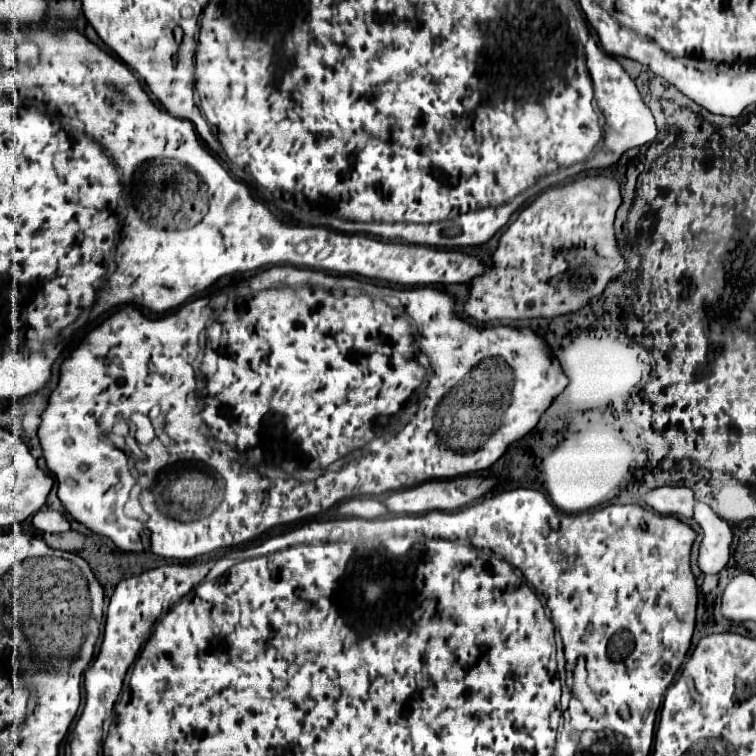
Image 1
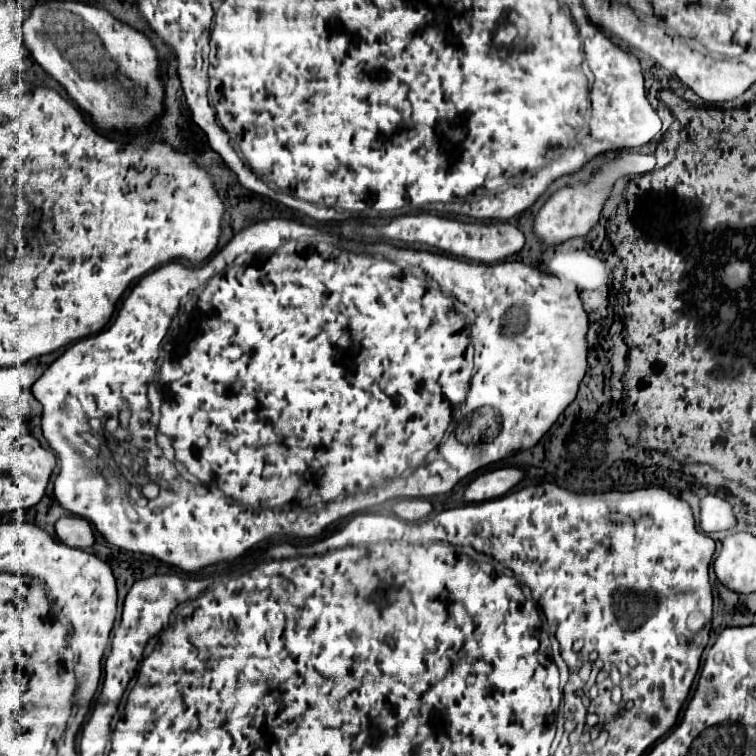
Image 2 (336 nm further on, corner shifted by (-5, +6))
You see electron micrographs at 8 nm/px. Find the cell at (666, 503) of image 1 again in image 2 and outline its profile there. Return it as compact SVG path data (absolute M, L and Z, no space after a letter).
M708 495L702 499L702 511L700 511L700 527L704 533L714 531L732 531L736 525L736 517L732 511L732 505L726 499L720 499L716 495Z

